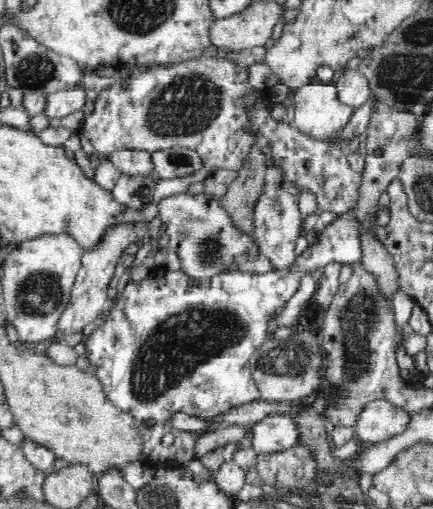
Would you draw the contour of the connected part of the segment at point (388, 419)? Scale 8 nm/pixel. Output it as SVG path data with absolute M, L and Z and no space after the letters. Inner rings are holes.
M384 400L374 401L373 404L366 405L362 419L355 426L356 437L364 445L393 440L394 437L408 431L412 420L411 414L393 403Z

